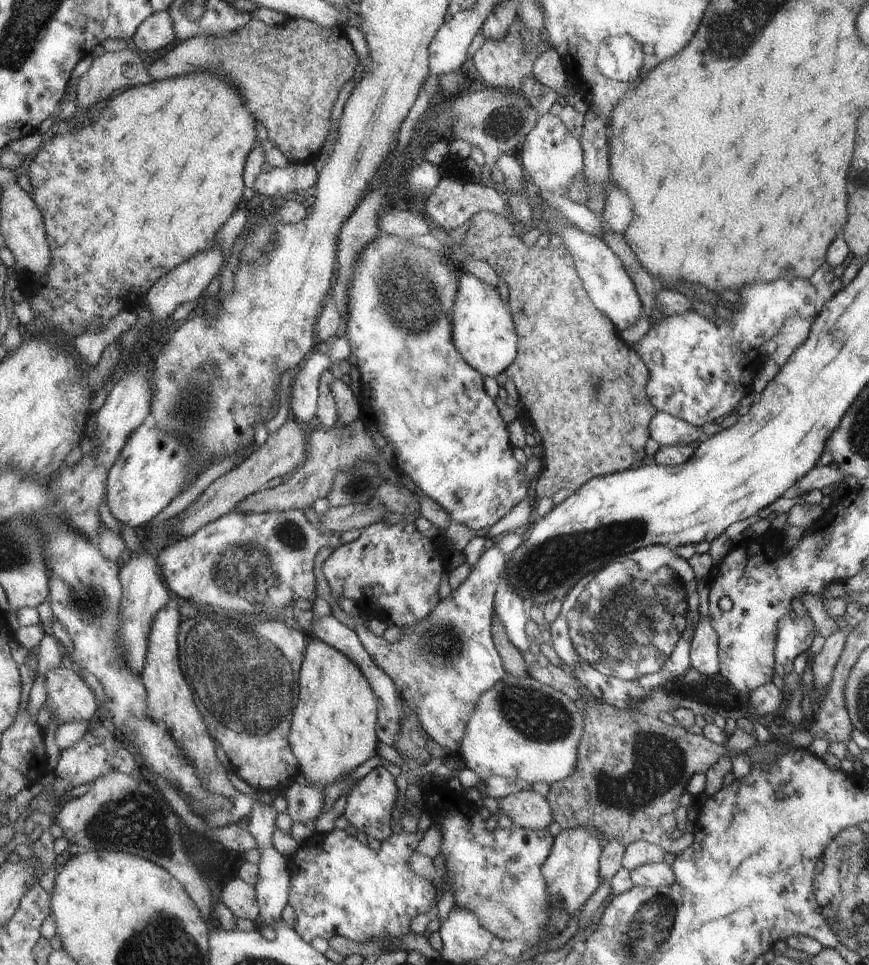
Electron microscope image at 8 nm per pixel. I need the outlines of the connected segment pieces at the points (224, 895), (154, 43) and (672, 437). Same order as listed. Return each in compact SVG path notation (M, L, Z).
M237 876L229 884L225 884L225 888L221 890L221 900L235 914L235 918L247 918L251 922L257 922L261 904L255 884L249 884L241 876Z
M157 12L155 16L149 16L135 34L135 44L141 52L157 52L169 46L177 38L175 18L171 12Z
M657 412L649 422L649 436L661 446L687 446L695 440L703 440L699 428L683 422L671 414Z

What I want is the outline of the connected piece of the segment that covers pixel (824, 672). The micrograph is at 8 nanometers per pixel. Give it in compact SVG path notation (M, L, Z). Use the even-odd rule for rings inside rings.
M835 630L829 638L825 638L825 644L821 648L821 652L811 660L811 670L813 670L813 682L815 686L821 690L825 686L831 684L833 672L835 672L835 664L839 662L839 656L843 654L843 648L847 644L847 632L843 630Z

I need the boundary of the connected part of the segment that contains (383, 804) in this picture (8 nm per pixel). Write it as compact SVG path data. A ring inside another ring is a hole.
M379 766L373 772L369 772L361 782L357 782L355 788L349 792L347 808L345 808L343 816L349 822L349 826L355 826L359 832L365 832L367 838L385 842L387 838L393 836L391 834L391 828L393 828L391 814L393 814L397 798L399 798L399 786L397 786L395 778L391 776L389 770Z

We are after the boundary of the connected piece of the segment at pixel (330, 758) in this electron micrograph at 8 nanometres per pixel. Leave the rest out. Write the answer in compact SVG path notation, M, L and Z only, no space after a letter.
M311 636L301 670L301 702L295 710L291 730L291 744L301 760L301 772L311 782L311 786L325 790L329 784L343 780L359 766L367 764L371 758L377 756L375 750L379 742L379 710L381 700L363 668L343 650Z

